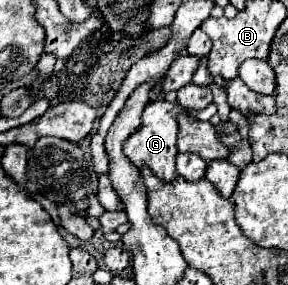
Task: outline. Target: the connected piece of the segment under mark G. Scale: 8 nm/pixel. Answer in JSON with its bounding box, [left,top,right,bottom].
[124,99,182,181]

